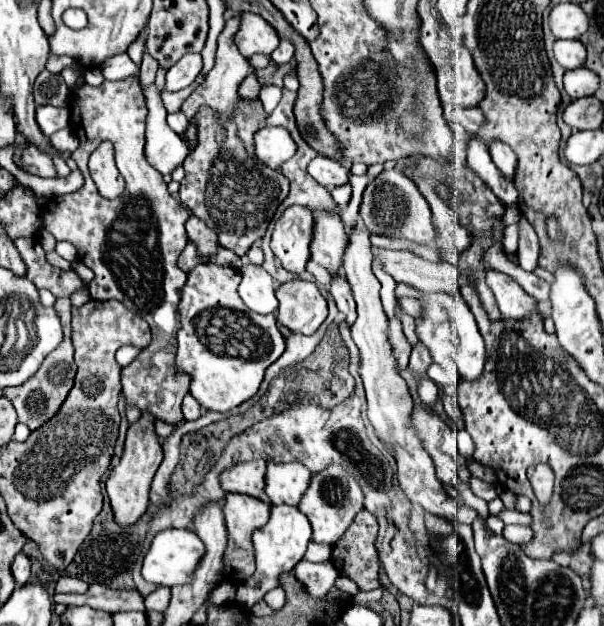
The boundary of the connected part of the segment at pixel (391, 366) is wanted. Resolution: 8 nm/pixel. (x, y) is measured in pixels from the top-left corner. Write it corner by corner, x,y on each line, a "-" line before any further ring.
355,227
349,233
349,245
347,245
347,257
343,263
343,271
347,275
347,281
351,283
353,299
357,303
357,321
351,327
351,335
355,345
359,347
361,363
359,363
359,375
365,383
365,395
367,395
367,417
371,425
375,427
377,437
383,441
383,437
391,437
391,445
395,445
397,453
397,479
401,491
407,495
407,499
413,505
423,507
427,513
433,513
437,517
447,519
449,523
457,523
457,501
449,497
435,477
433,461
429,459
427,451
419,445
419,439
415,437
415,431
411,429
407,417
411,413
411,395
407,389
405,379
395,373
395,357
391,357
391,345
387,341
387,315
383,311
381,299
379,299
379,281
371,271
371,245
369,245
369,233
363,227

